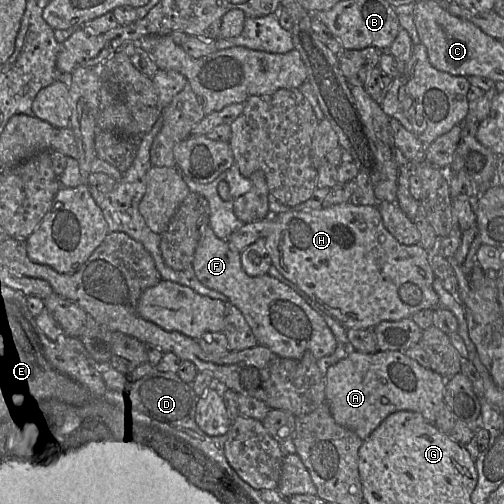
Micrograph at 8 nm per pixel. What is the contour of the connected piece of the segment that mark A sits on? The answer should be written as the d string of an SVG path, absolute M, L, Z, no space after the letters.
M352 350L345 358L328 368L325 383L326 403L329 405L335 422L354 432L363 441L387 416L397 411L417 412L429 424L434 424L439 409L445 404L446 380L438 373L422 367L415 360L398 351L377 351L374 354L364 354Z

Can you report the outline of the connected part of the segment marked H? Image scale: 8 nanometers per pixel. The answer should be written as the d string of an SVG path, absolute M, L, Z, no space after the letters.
M343 203L309 211L285 211L274 217L274 230L265 238L272 265L288 280L295 283L305 294L304 298L317 311L331 316L346 329L372 329L383 321L399 321L424 309L440 307L439 297L433 288L434 272L429 263L429 252L419 244L404 245L398 242L385 228L378 207L375 205L355 205Z

